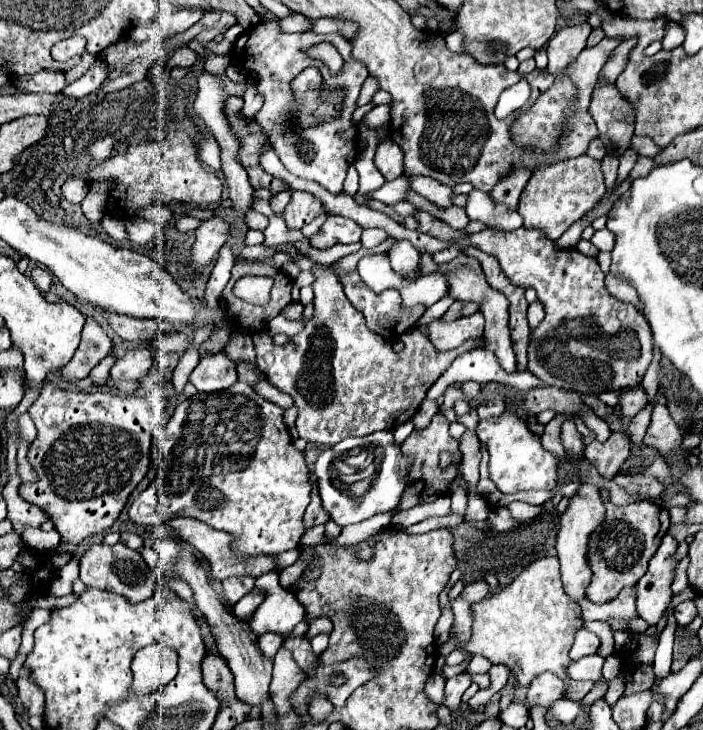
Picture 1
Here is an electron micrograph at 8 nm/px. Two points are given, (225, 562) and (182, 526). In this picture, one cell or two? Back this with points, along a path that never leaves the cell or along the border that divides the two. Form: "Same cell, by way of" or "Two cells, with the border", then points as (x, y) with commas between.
Same cell, by way of (204, 544)

